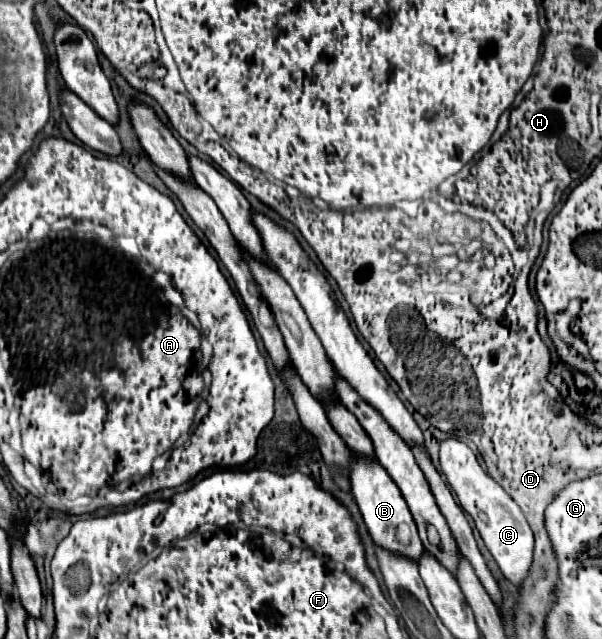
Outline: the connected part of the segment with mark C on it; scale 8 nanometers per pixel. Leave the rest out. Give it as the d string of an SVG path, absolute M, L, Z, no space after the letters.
M449 436L439 440L439 466L451 490L457 494L459 506L473 518L487 550L493 554L503 576L513 584L521 584L533 558L533 534L519 506L503 492L503 488L479 466L467 444Z

